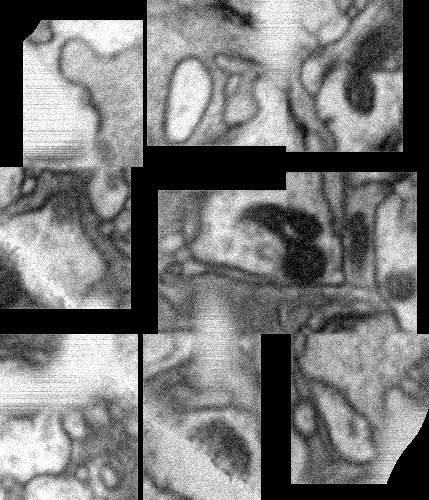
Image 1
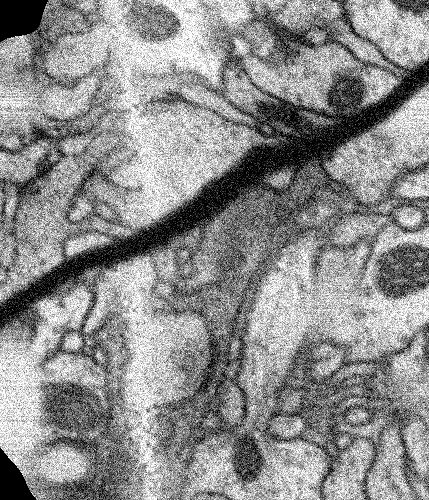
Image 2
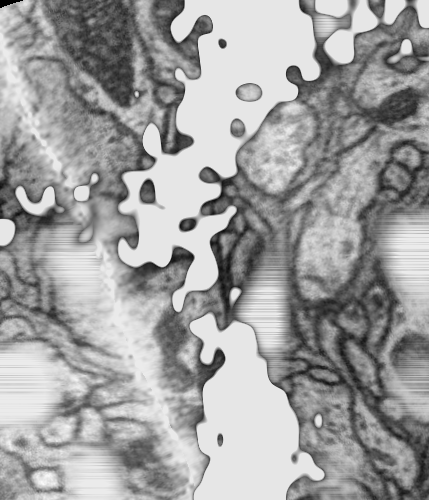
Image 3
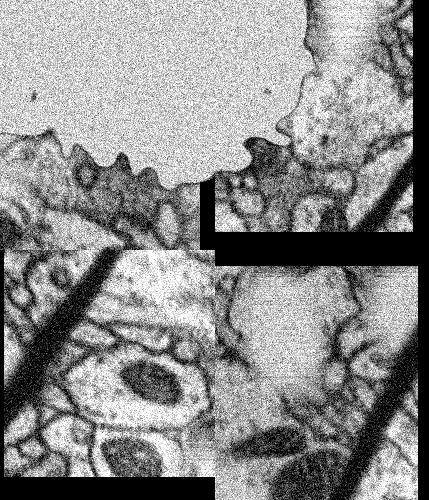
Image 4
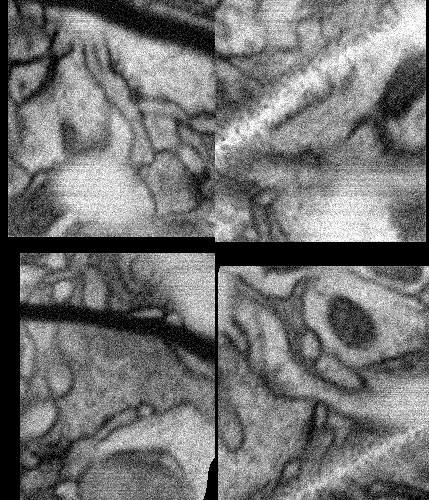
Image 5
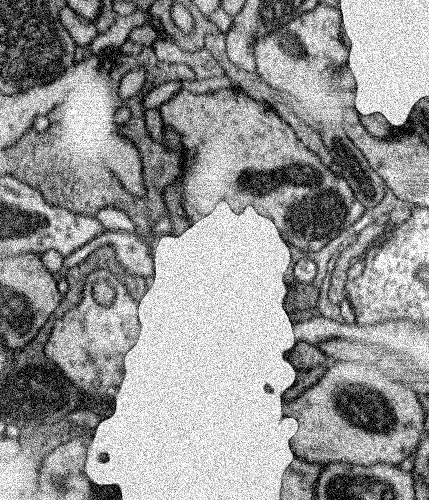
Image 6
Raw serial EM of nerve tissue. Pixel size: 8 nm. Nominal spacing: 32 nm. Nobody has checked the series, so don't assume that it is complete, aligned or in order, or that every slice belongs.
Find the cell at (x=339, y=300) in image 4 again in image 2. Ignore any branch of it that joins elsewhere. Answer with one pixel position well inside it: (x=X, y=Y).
(x=173, y=30)

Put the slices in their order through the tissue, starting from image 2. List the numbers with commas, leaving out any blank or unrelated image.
2, 1, 3, 6, 5, 4

